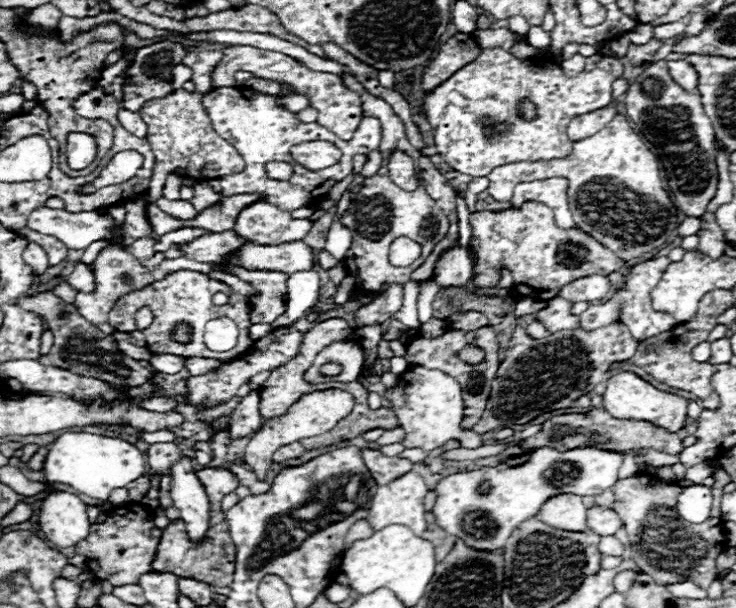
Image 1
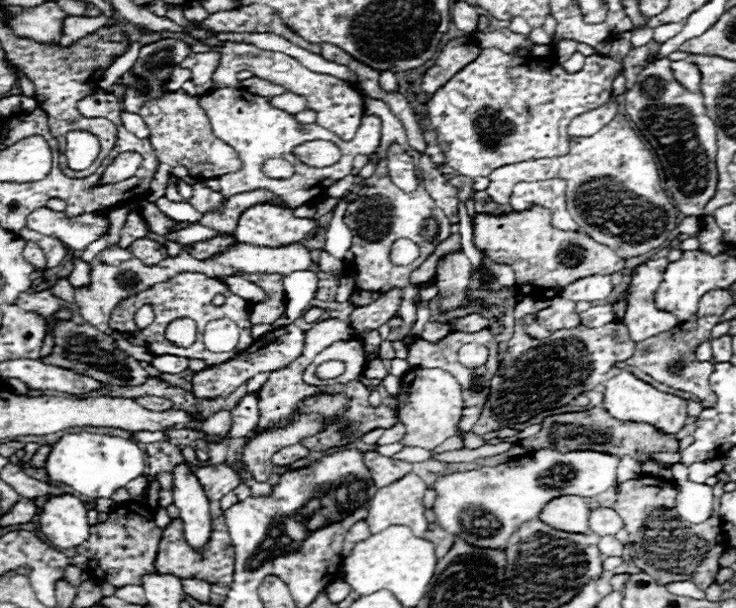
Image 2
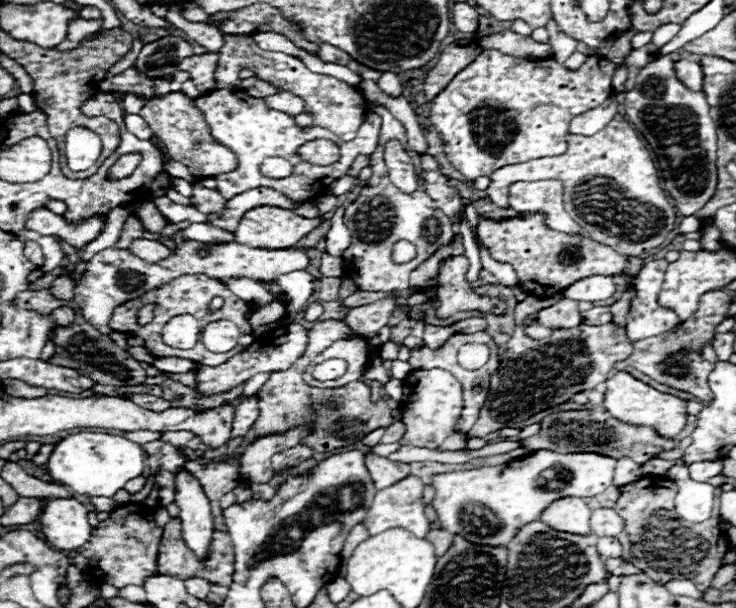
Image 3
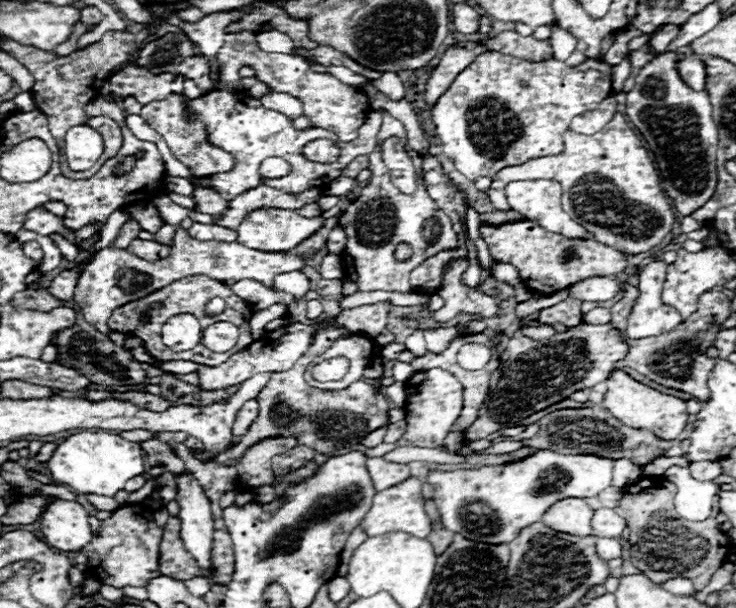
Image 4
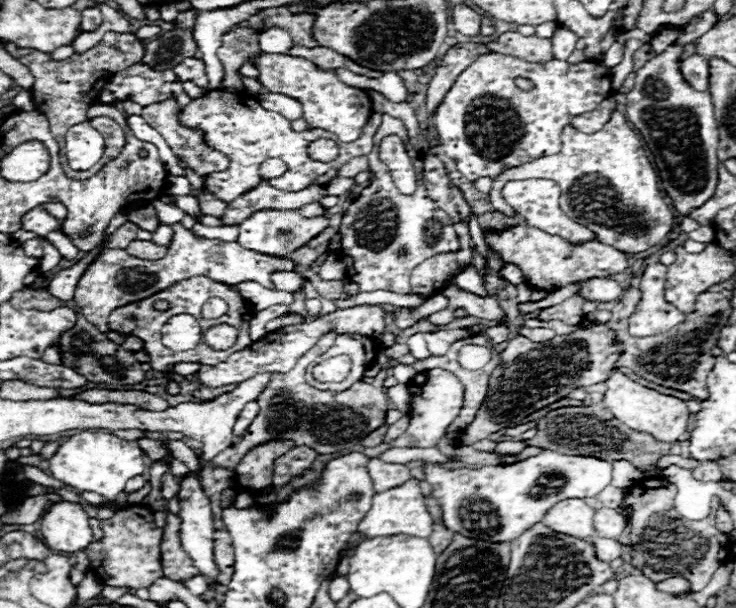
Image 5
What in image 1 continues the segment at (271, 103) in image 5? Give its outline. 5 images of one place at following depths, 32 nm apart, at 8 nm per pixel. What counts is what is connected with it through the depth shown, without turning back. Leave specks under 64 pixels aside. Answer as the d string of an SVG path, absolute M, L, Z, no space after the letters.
M292 94L288 98L282 98L282 104L288 106L288 110L292 110L294 114L308 108L308 96L306 94Z

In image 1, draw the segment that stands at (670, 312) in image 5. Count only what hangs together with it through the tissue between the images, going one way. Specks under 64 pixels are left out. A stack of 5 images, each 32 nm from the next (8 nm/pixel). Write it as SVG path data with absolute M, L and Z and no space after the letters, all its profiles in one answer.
M660 256L660 258L652 258L652 260L644 260L644 262L638 262L630 268L630 272L626 274L626 282L624 286L604 304L592 304L588 306L588 310L584 310L578 318L580 318L580 328L584 330L598 330L610 322L622 322L628 326L628 330L634 334L636 340L646 340L646 338L652 338L652 336L658 336L666 330L672 330L678 322L668 316L668 314L660 314L656 310L652 310L652 302L650 302L650 290L660 282L664 270L668 268L670 260L668 256Z

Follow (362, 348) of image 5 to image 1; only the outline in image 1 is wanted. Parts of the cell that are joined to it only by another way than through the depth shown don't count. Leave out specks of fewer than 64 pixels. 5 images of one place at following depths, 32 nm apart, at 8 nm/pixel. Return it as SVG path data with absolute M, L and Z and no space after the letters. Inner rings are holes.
M334 342L332 346L326 346L310 366L306 378L308 382L354 382L358 380L364 364L364 352L358 342ZM334 362L342 366L342 372L338 376L316 376L316 370L320 370L324 364Z

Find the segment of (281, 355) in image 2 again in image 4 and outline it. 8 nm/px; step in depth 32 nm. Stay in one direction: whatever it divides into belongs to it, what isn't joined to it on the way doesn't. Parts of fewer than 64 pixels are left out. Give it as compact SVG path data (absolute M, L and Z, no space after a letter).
M288 324L288 326L282 326L278 330L266 332L264 338L252 342L252 346L248 346L248 350L242 350L240 354L234 354L232 358L228 358L228 362L224 362L220 366L200 366L198 368L198 378L200 378L202 390L224 390L228 386L242 384L244 380L252 378L257 373L284 372L284 370L292 368L294 362L308 350L314 330L316 330L316 324L312 324L312 326Z

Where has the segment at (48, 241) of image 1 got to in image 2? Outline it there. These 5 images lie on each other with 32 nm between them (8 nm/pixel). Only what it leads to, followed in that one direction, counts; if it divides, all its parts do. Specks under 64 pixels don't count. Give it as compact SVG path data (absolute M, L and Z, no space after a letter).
M28 228L20 230L20 234L18 234L18 236L20 236L20 238L24 238L26 242L30 240L30 242L36 242L38 246L42 246L42 250L46 252L46 258L48 258L48 268L58 266L58 264L66 258L66 248L64 248L64 244L62 244L58 238L44 236L44 234L38 234L38 232L28 230Z

